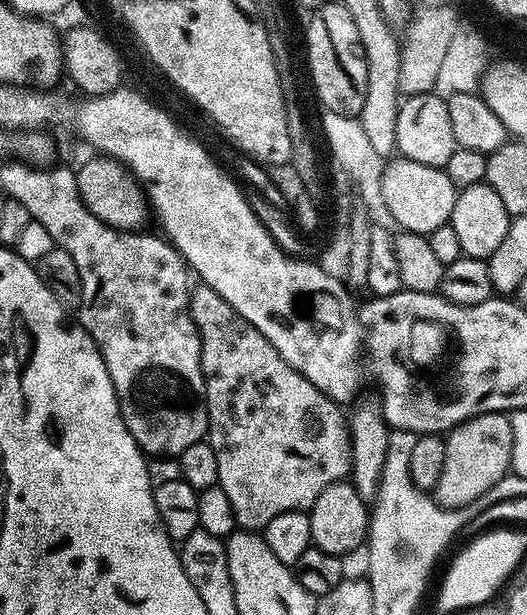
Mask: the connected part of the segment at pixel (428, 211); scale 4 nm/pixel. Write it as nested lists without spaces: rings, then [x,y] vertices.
[[[397,156],[383,166],[380,177],[382,196],[397,226],[406,233],[425,235],[438,231],[438,227],[452,220],[457,189],[443,169],[430,167],[426,163],[414,163],[410,159]]]

